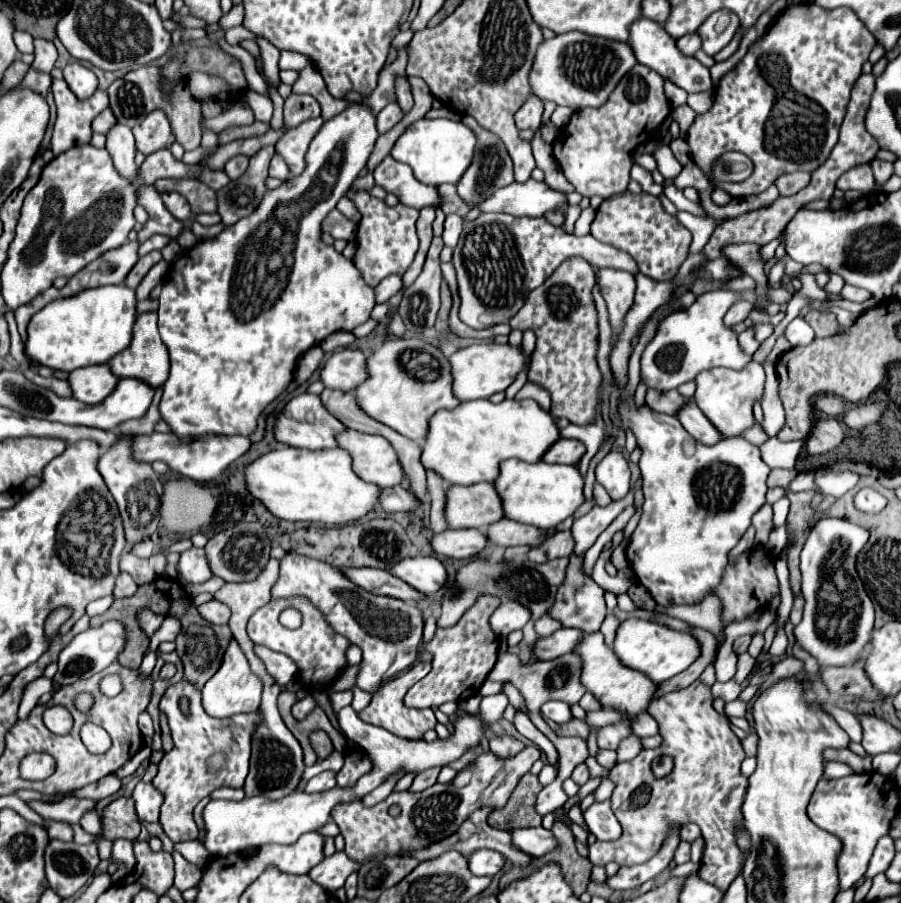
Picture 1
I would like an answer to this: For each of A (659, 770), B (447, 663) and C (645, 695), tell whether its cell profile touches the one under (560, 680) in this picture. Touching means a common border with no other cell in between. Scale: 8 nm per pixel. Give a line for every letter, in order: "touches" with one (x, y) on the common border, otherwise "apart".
A: apart
B: touches (492, 669)
C: touches (581, 669)

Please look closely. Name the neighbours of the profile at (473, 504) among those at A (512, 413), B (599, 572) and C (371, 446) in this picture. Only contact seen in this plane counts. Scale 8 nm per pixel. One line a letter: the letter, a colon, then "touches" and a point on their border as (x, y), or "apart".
A: touches (472, 484)
B: apart
C: apart

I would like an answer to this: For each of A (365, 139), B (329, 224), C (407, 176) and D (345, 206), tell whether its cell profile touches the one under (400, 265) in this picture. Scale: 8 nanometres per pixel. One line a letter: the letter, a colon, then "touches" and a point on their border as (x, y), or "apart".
A: touches (361, 275)
B: touches (356, 231)
C: touches (409, 206)
D: touches (356, 206)

